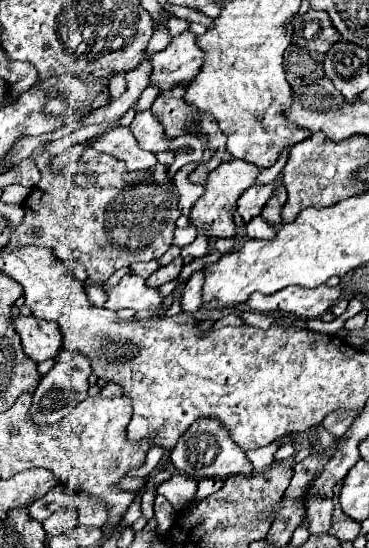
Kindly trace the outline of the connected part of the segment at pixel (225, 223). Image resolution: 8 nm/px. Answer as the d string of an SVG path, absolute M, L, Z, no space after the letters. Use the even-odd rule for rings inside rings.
M232 160L232 162L222 162L216 170L212 170L208 174L208 182L206 182L206 192L202 194L202 198L198 198L198 202L194 204L188 220L190 226L194 226L196 230L200 230L206 238L218 240L218 238L232 238L236 234L236 224L232 222L232 208L236 208L236 200L240 198L240 194L250 188L256 182L260 168L256 168L254 164L248 164L244 160Z

